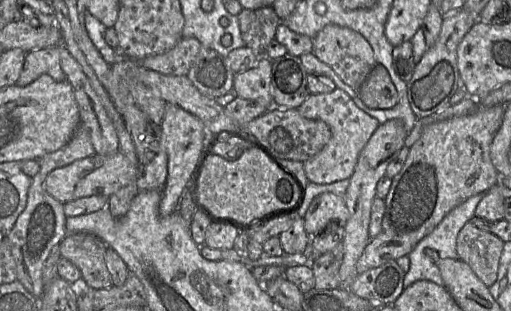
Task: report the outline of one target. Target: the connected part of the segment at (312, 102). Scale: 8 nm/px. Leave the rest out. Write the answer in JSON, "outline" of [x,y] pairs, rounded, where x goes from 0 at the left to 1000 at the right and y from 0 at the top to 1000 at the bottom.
{"outline":[[[661,283],[646,299],[607,302],[581,357],[599,383],[632,389],[648,421],[648,444],[632,479],[595,521],[603,579],[618,592],[644,592],[685,576],[706,486],[744,395],[703,350],[689,315]]]}

